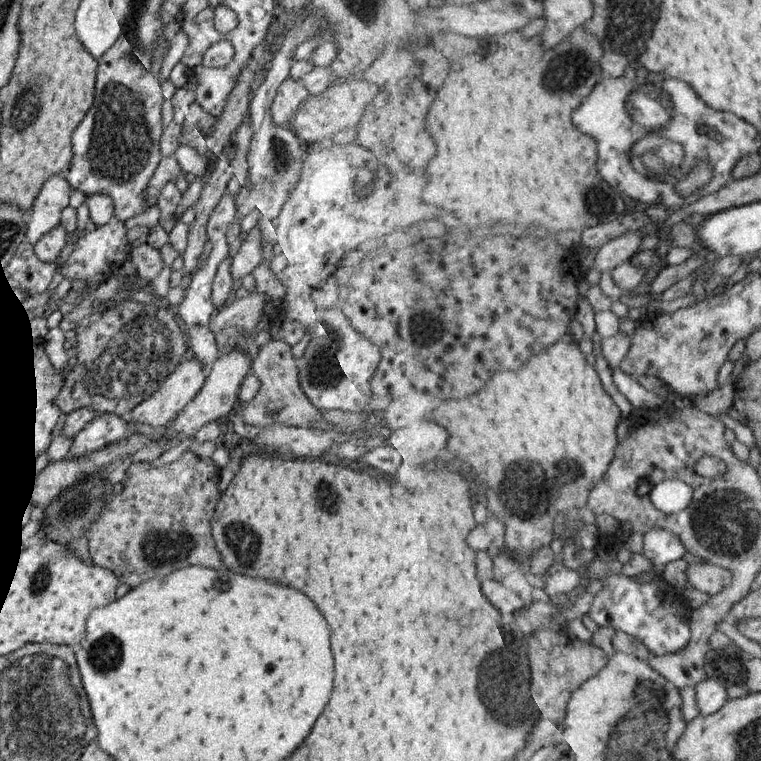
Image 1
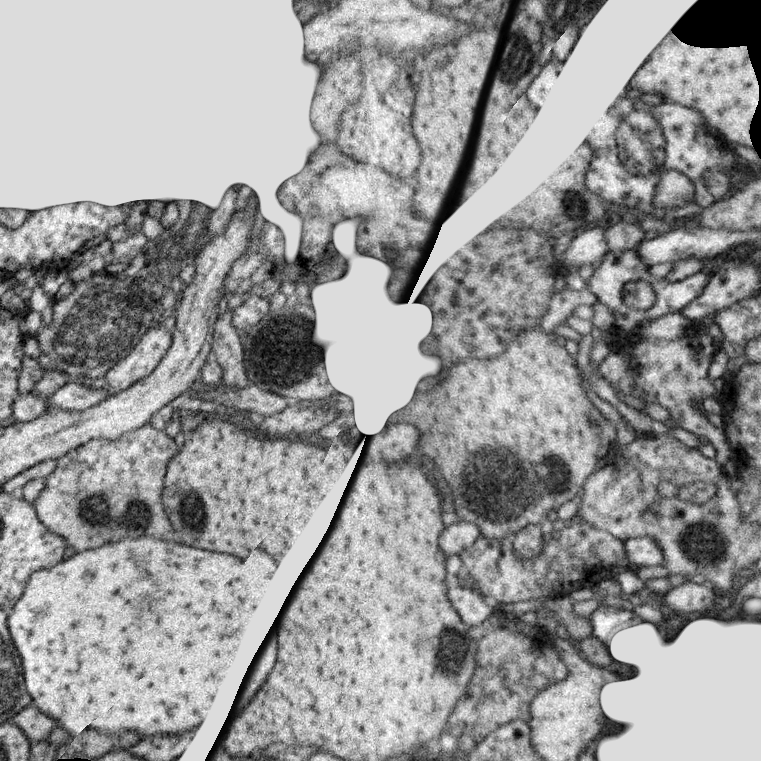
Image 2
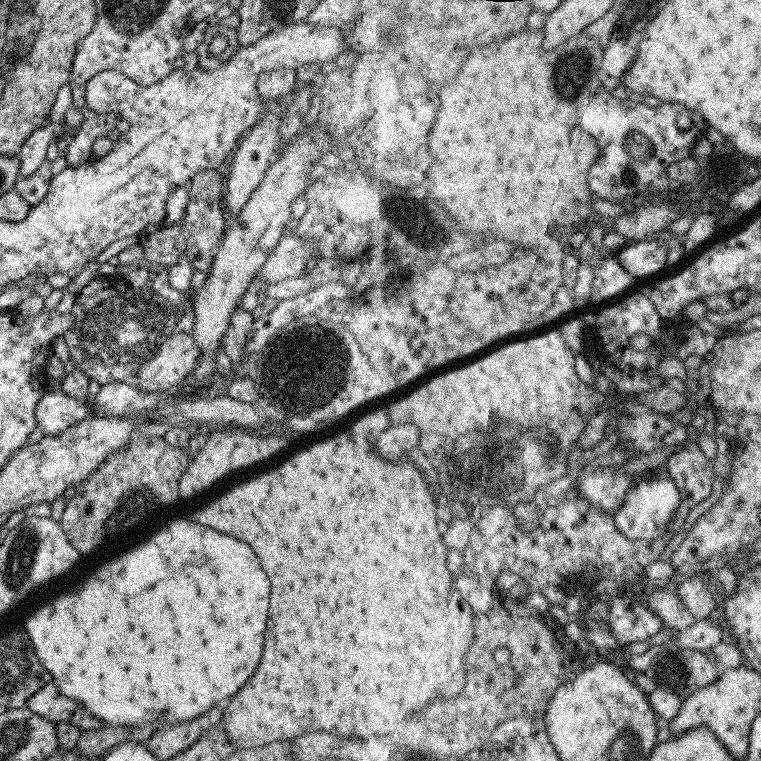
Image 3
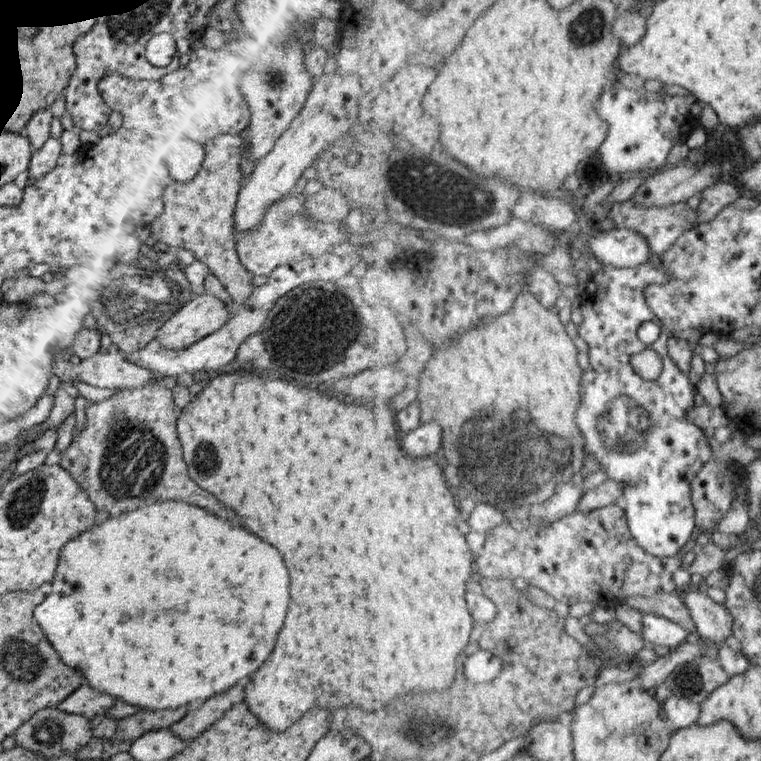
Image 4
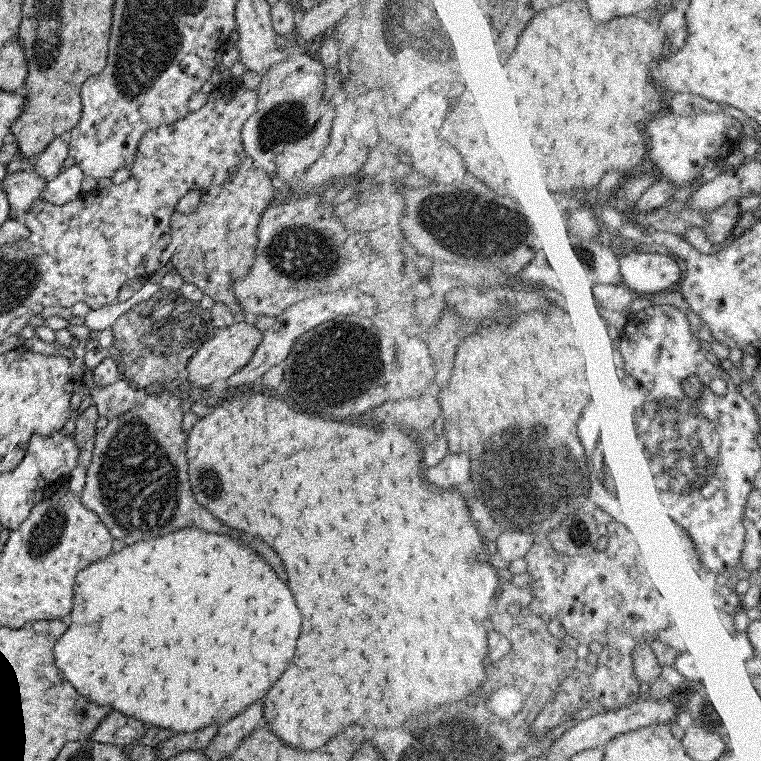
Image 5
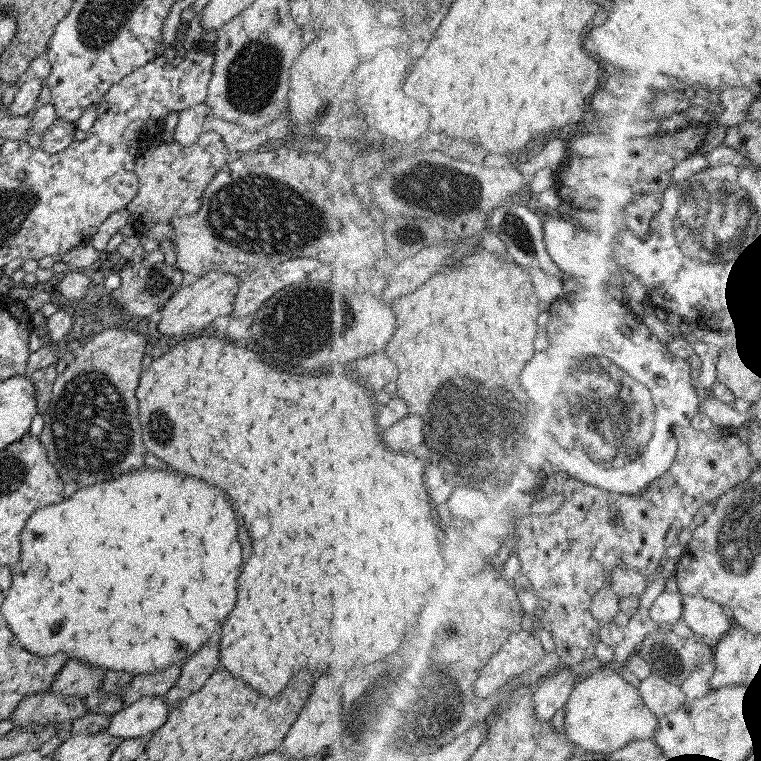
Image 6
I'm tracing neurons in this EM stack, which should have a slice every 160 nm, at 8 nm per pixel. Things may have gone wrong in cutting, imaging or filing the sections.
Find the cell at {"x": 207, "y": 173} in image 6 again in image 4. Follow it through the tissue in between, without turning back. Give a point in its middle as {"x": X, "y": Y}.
{"x": 198, "y": 216}

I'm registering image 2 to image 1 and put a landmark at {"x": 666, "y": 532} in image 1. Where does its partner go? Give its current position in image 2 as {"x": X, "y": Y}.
{"x": 639, "y": 550}

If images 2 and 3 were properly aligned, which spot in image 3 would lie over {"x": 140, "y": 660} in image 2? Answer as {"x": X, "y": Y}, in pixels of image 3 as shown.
{"x": 140, "y": 650}

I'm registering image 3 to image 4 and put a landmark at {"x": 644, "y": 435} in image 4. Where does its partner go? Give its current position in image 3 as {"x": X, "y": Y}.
{"x": 636, "y": 418}

